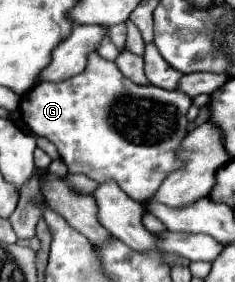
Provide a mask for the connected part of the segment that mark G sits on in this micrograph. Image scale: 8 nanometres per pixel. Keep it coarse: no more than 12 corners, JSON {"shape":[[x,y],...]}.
{"shape":[[91,53],[19,111],[69,173],[145,203],[183,167],[189,95]]}

